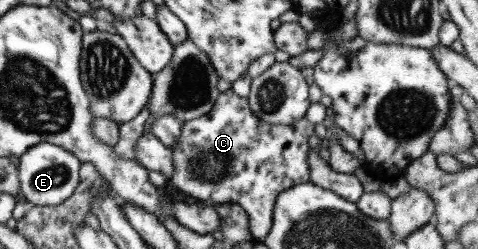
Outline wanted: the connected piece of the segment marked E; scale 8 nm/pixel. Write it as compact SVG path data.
M40 142L19 157L18 179L22 196L32 205L57 206L65 202L80 181L81 161L74 153L51 144Z

